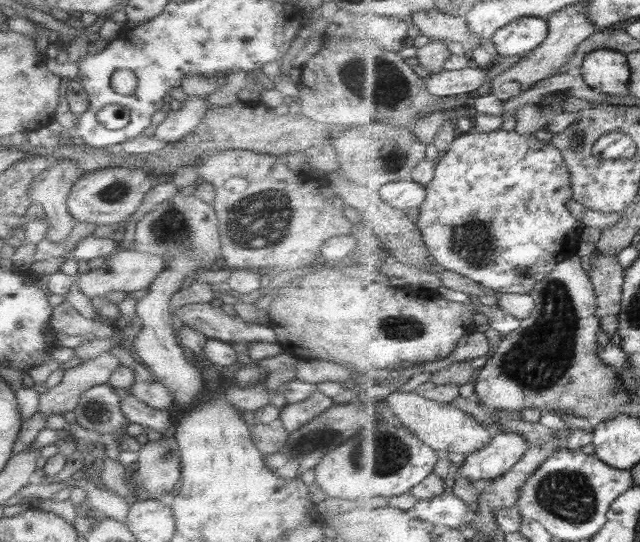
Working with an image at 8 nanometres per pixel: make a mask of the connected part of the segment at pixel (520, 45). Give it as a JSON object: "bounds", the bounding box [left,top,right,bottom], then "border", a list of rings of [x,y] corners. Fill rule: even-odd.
{"bounds":[491,16,548,57],"border":[[[529,16],[511,22],[497,31],[491,39],[500,57],[524,57],[536,51],[548,40],[548,20]]]}

